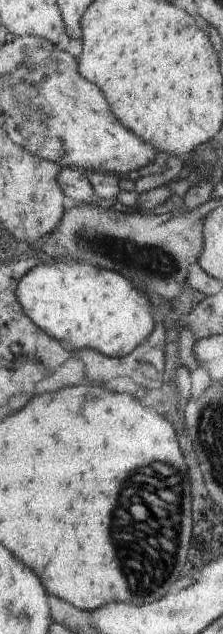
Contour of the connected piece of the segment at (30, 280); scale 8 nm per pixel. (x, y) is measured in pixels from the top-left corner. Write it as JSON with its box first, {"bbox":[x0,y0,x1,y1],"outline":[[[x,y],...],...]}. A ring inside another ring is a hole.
{"bbox":[17,260,153,357],"outline":[[[74,260],[35,266],[20,280],[17,299],[36,327],[77,351],[93,349],[105,357],[125,357],[153,331],[147,297],[123,275],[89,263]]]}

